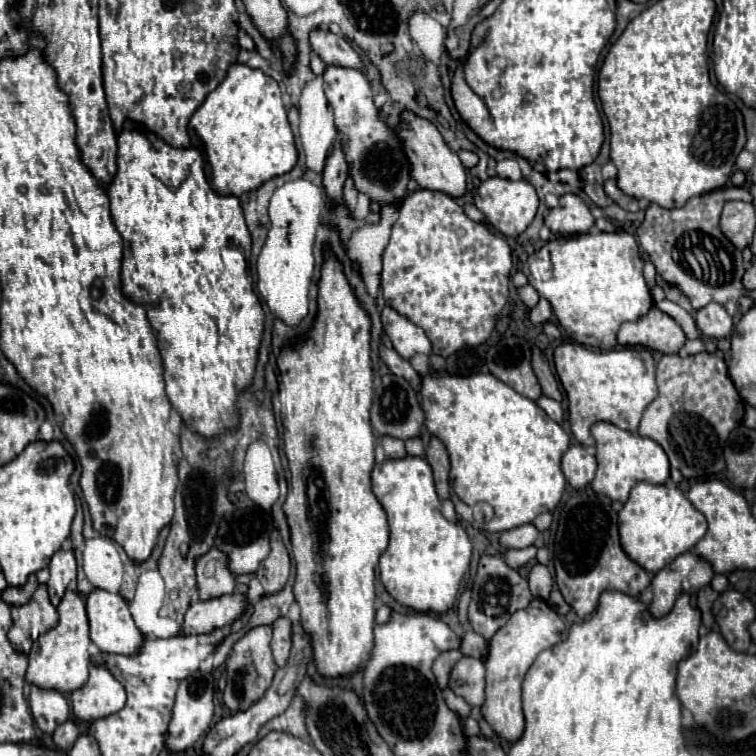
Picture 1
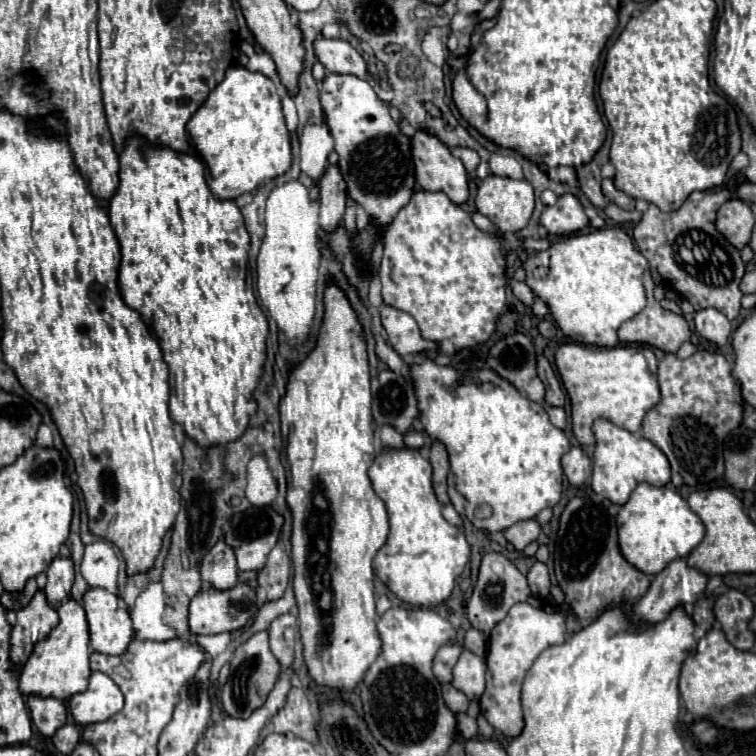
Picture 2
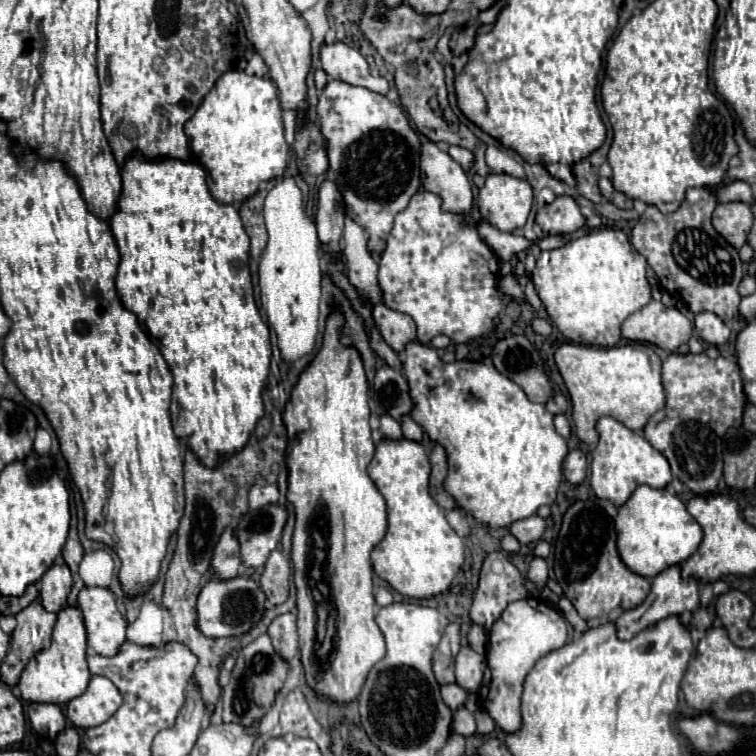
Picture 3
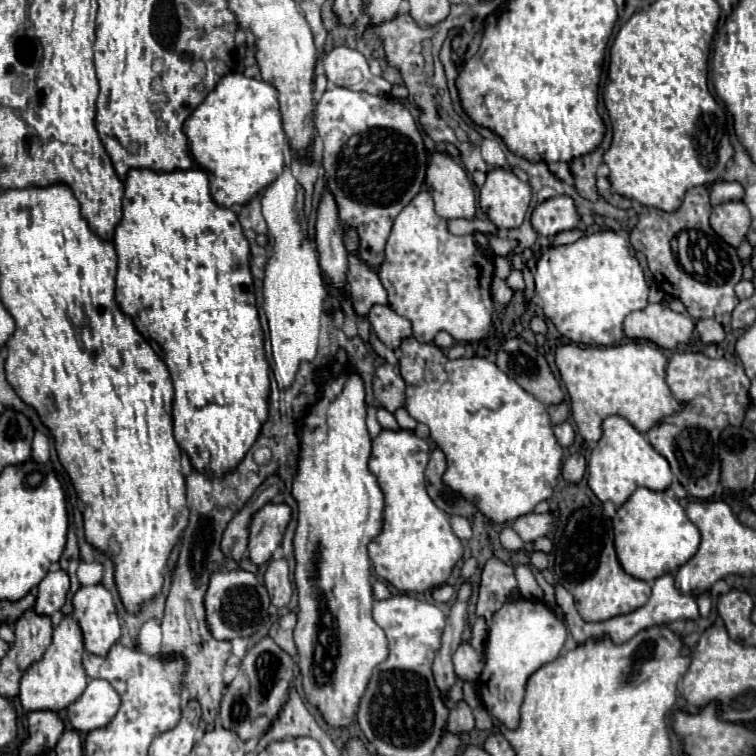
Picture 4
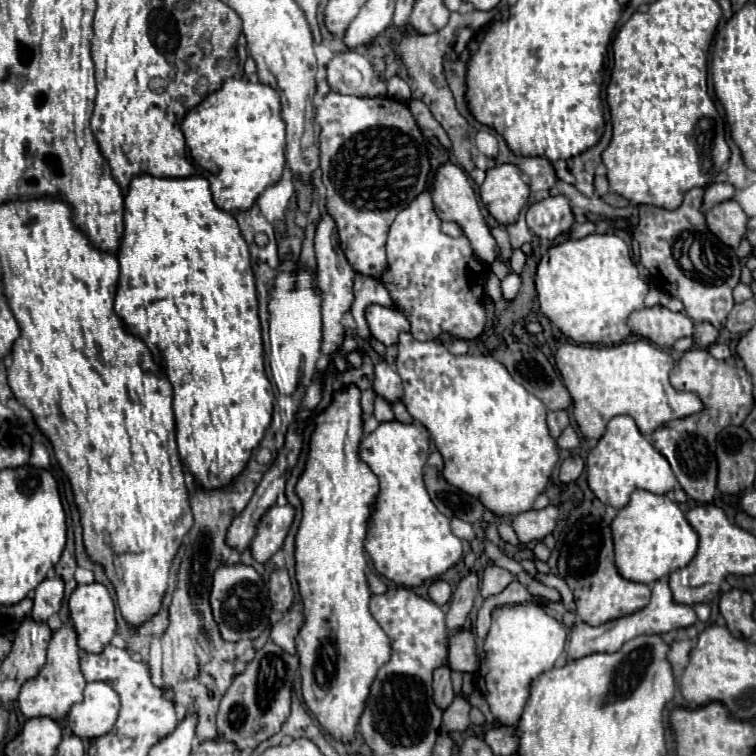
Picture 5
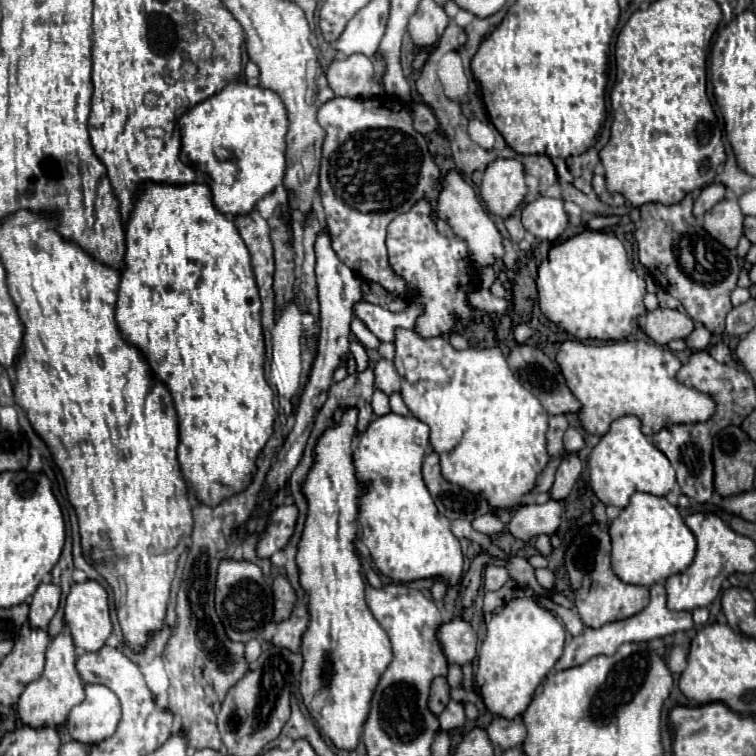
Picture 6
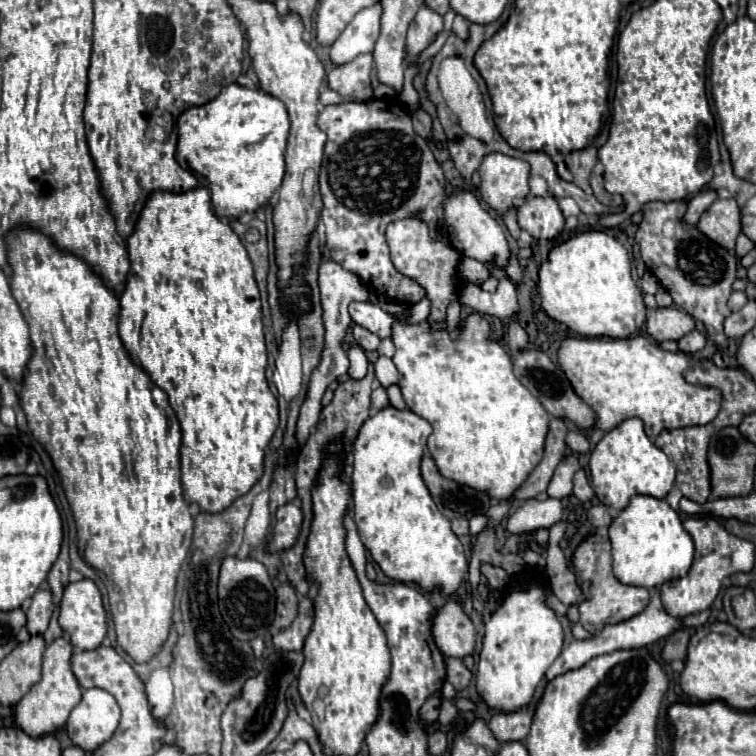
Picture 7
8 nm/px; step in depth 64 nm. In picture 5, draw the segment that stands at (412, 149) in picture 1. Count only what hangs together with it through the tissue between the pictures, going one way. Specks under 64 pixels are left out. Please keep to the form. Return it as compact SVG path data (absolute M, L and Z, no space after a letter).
M448 162L444 166L438 168L436 178L434 178L434 188L432 188L432 200L434 200L434 210L438 214L440 220L448 220L448 222L456 222L462 228L462 234L470 240L474 254L478 256L480 262L484 264L492 264L498 256L500 256L500 248L490 232L490 226L486 222L486 218L480 212L474 188L470 186L464 170L460 170L460 166Z

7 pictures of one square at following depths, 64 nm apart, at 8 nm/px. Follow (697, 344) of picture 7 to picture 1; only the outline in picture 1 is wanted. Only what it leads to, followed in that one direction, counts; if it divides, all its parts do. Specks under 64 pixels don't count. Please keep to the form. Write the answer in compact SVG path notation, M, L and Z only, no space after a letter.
M712 302L712 304L704 306L702 310L698 310L696 326L704 336L720 340L732 332L732 318L720 304Z

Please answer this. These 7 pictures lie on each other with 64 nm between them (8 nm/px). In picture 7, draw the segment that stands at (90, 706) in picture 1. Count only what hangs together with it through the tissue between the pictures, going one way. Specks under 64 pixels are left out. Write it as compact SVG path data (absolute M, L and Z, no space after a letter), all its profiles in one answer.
M100 688L82 692L80 704L70 712L66 732L74 746L94 752L100 744L112 738L120 720L120 708L112 694Z

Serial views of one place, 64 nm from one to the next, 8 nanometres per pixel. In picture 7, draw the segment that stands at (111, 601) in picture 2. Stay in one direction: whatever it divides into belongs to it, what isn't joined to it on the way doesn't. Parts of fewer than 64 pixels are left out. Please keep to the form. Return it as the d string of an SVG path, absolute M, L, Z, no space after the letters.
M88 578L70 582L60 602L58 624L78 650L94 650L106 636L106 612L96 584Z

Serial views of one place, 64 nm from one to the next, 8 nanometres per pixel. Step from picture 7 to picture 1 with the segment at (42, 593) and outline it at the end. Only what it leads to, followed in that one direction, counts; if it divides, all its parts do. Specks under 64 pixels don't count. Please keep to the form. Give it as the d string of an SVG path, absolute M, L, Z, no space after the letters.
M58 550L52 560L50 560L50 580L48 580L48 594L50 594L50 602L54 606L60 604L64 592L68 588L72 588L74 580L76 580L76 558L72 550Z

